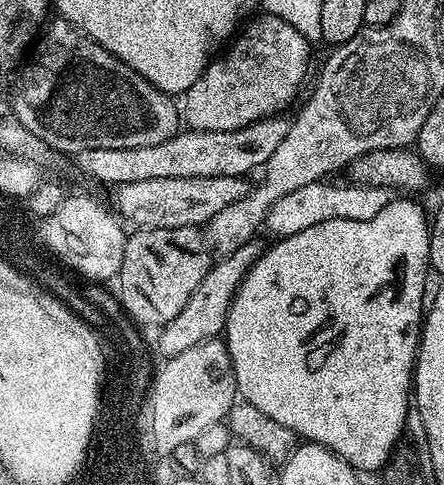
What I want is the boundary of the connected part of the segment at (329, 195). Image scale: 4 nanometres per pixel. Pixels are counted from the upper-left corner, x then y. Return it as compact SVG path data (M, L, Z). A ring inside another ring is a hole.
M323 180L304 184L296 188L296 192L288 192L288 196L280 196L276 204L266 214L265 233L274 234L275 239L296 236L296 232L304 232L304 228L312 228L312 224L324 224L324 220L372 220L376 212L393 202L395 191L383 186L333 186L333 181Z

